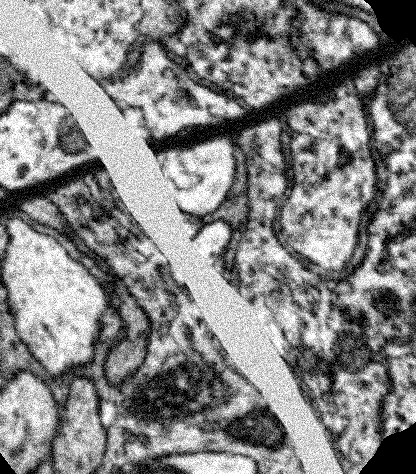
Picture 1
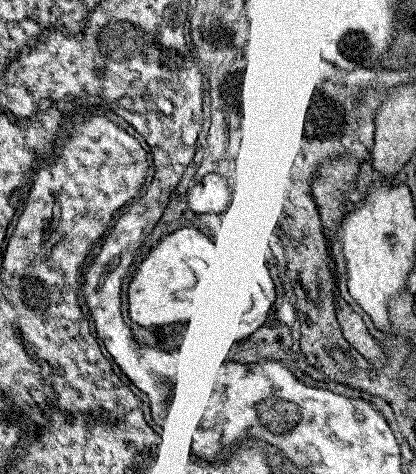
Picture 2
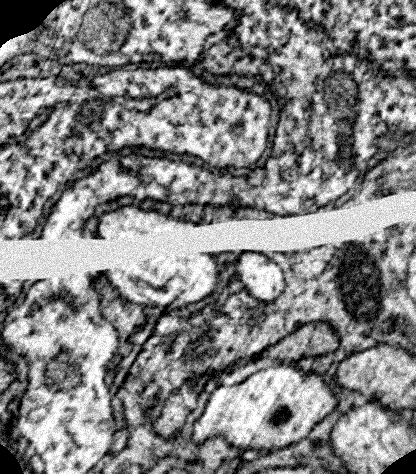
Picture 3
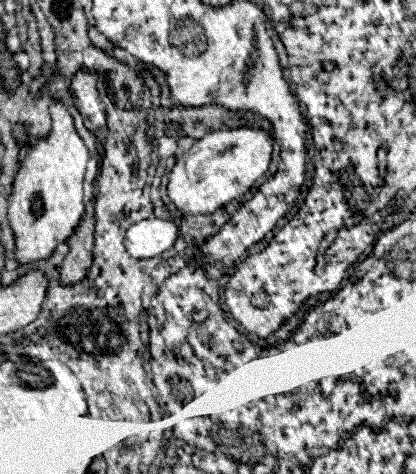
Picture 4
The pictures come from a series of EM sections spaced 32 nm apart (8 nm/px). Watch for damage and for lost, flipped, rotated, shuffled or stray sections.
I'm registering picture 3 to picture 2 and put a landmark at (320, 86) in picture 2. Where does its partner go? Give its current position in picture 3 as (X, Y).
(384, 271)

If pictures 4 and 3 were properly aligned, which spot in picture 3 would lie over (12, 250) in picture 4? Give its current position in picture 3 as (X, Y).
(329, 416)

